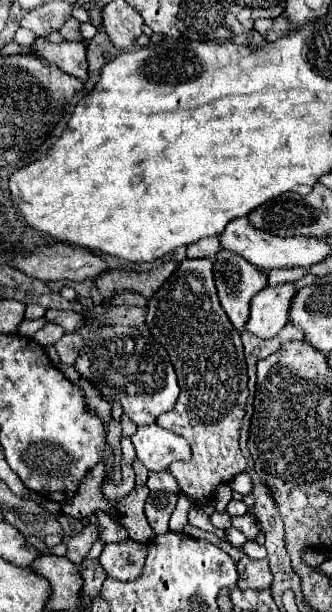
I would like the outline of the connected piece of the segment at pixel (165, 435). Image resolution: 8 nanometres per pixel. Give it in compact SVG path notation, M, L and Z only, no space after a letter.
M151 423L147 427L137 427L137 433L131 437L137 459L149 471L165 471L173 461L191 459L191 447L187 439Z

